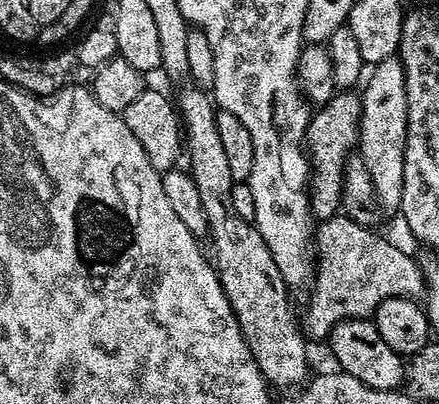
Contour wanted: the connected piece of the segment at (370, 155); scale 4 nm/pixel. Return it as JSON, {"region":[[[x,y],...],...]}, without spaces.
{"region":[[[396,56],[373,63],[374,70],[365,79],[366,87],[360,90],[362,119],[358,129],[357,153],[362,154],[364,164],[374,182],[374,196],[383,211],[397,211],[400,192],[404,192],[404,146],[408,128],[408,100],[404,88],[404,68]]]}

